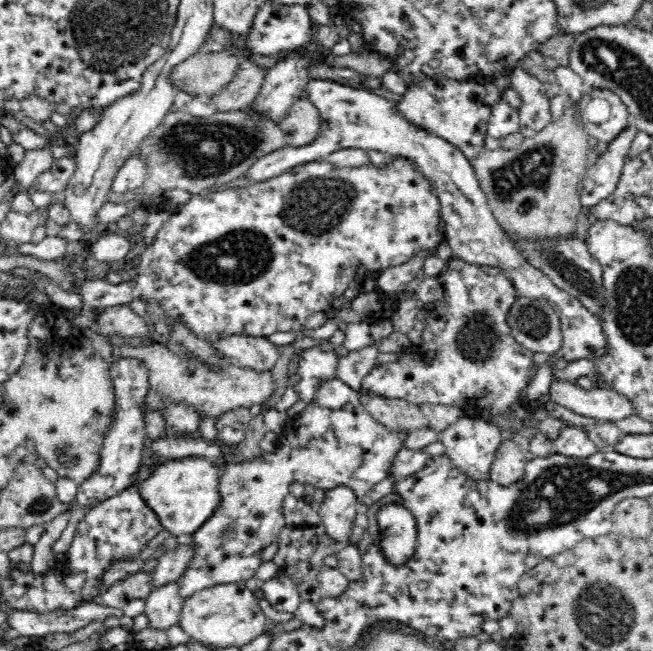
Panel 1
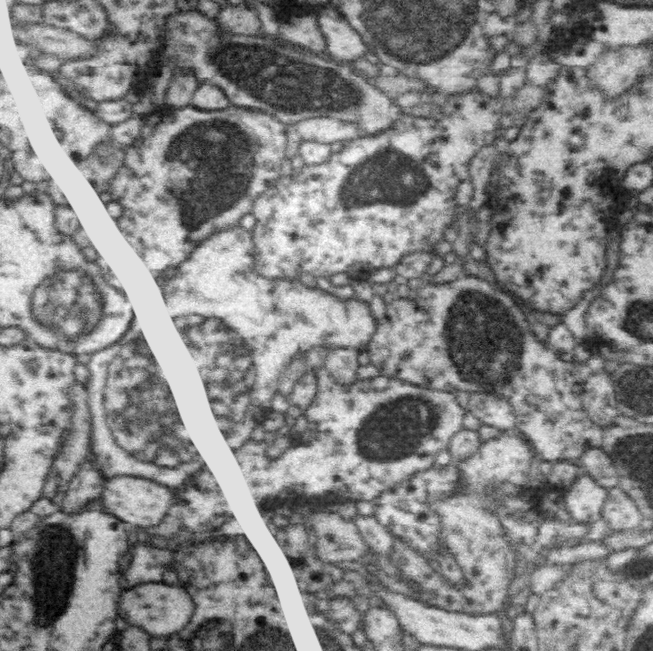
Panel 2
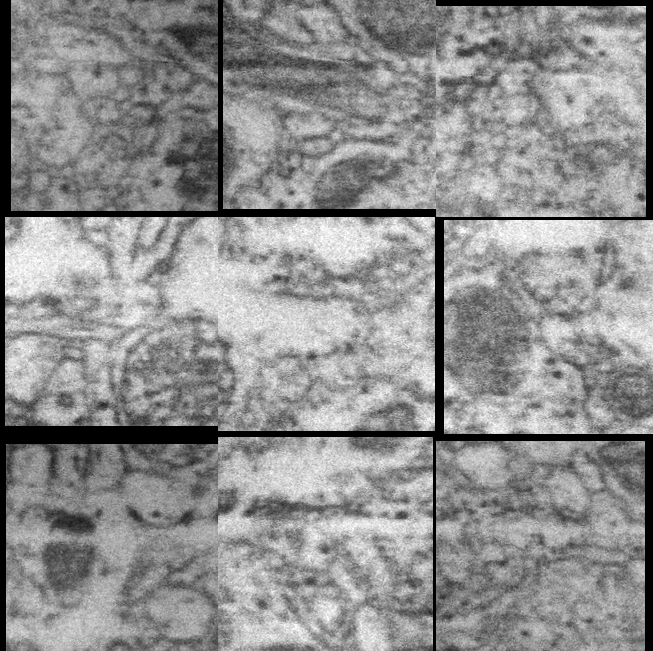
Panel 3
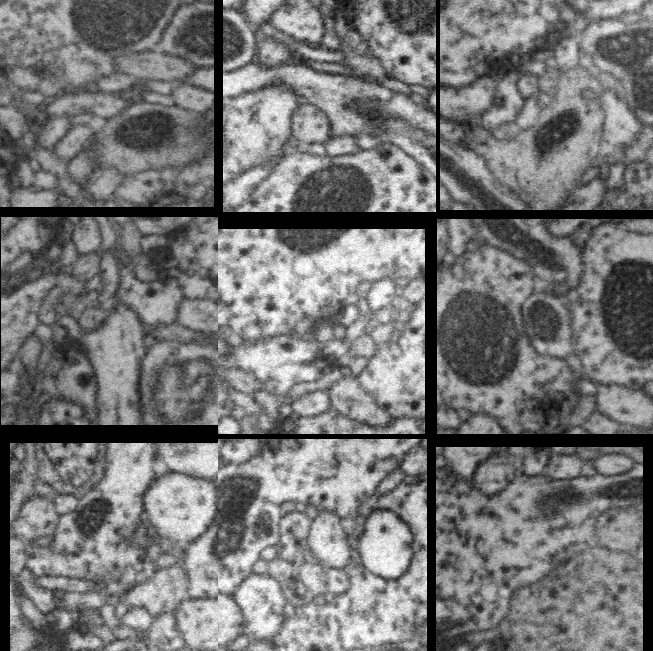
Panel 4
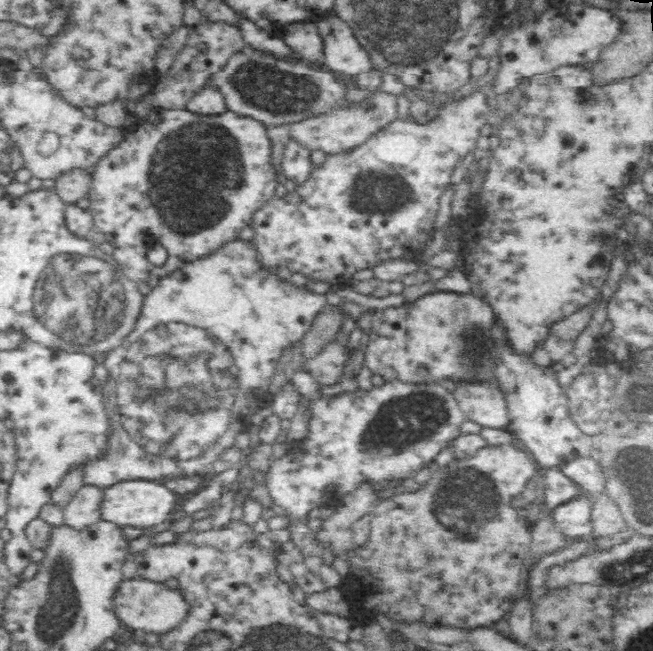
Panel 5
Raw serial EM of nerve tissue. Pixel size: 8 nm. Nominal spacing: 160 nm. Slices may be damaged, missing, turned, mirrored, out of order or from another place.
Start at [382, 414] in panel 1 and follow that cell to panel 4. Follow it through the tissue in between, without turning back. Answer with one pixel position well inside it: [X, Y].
[346, 397]

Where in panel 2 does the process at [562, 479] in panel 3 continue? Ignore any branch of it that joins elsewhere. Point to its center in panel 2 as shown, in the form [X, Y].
[585, 497]

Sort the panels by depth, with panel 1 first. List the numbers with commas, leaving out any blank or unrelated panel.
1, 4, 3, 2, 5

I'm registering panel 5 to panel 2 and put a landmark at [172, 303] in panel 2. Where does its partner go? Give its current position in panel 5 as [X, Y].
[158, 309]

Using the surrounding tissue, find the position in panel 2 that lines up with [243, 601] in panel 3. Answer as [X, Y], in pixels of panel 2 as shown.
[239, 602]

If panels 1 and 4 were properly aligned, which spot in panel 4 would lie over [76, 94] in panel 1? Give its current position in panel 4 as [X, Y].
[72, 83]

